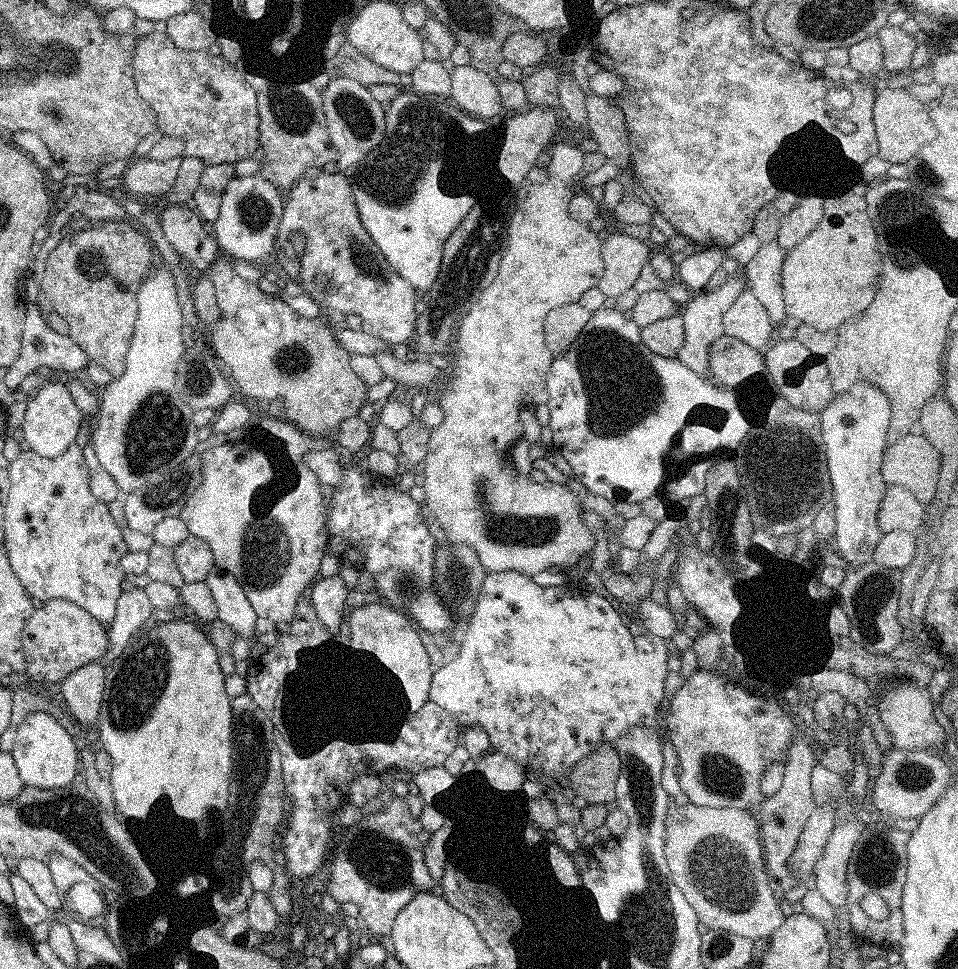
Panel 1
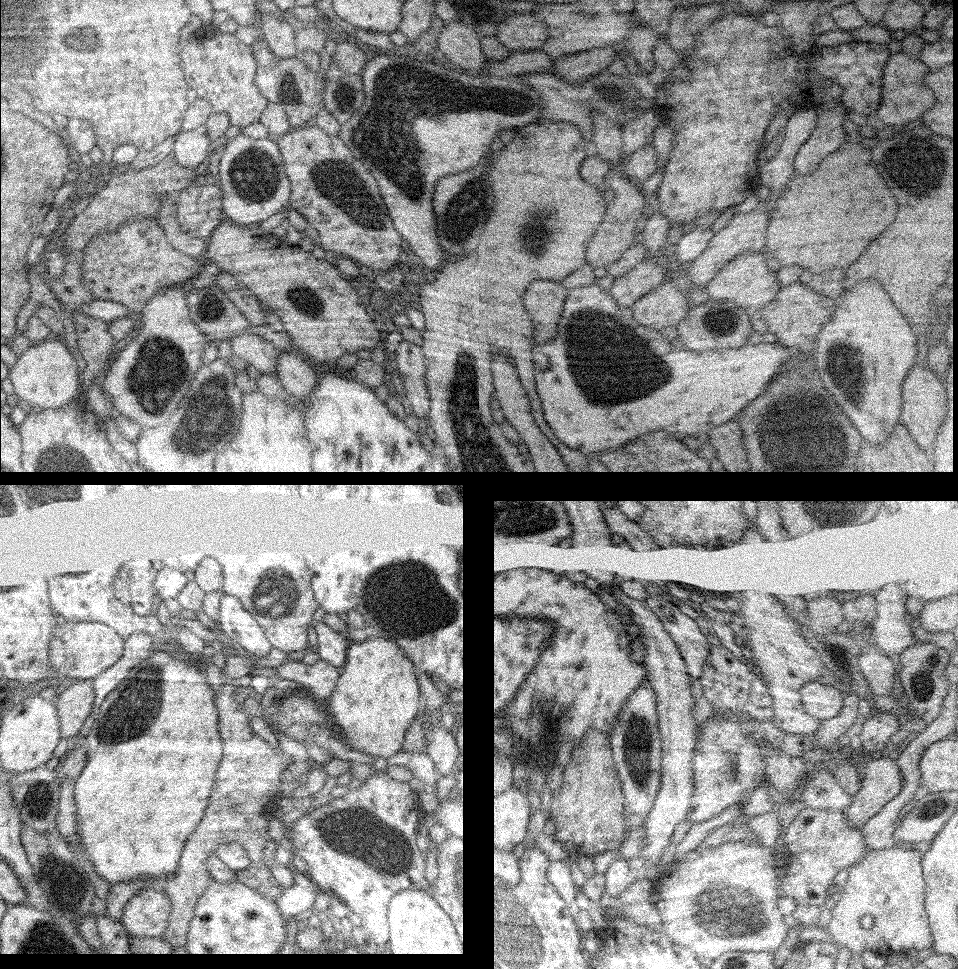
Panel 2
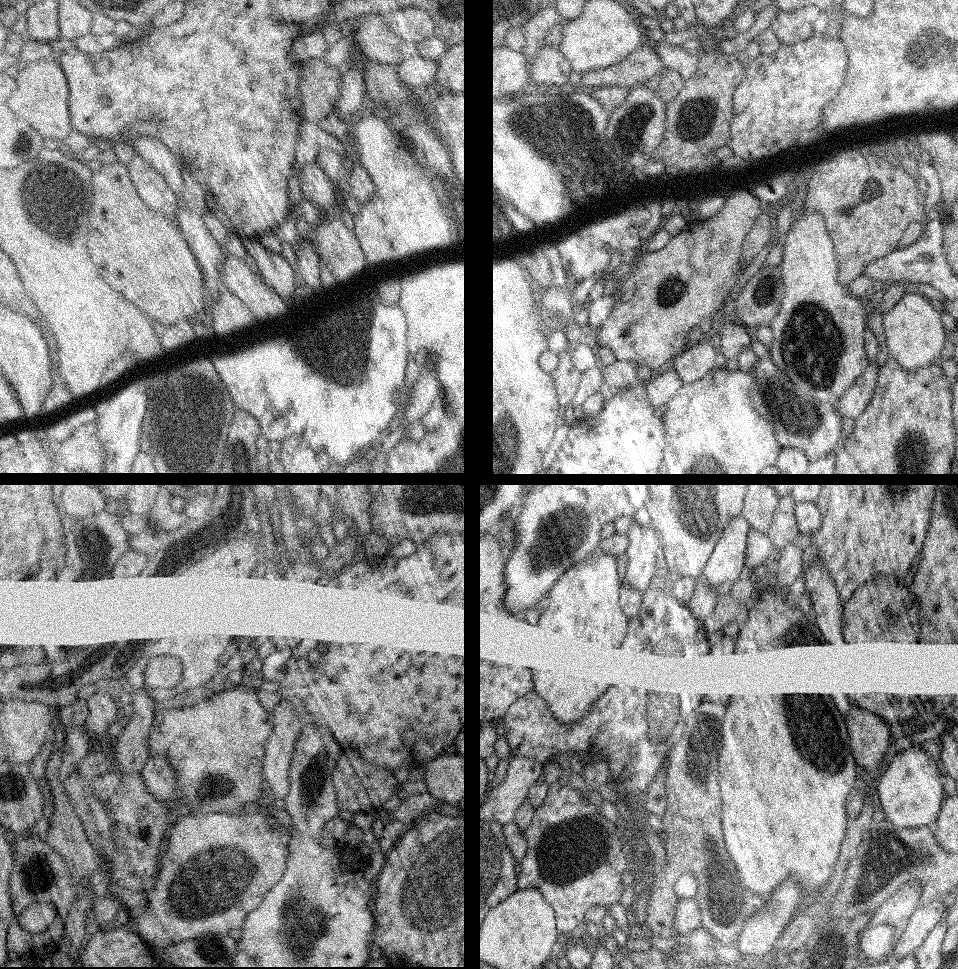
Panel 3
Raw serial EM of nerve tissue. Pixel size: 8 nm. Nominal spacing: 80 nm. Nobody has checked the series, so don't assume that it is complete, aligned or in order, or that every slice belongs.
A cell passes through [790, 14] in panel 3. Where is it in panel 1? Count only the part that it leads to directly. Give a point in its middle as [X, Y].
[190, 31]

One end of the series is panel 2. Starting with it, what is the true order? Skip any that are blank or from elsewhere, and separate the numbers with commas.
2, 3, 1

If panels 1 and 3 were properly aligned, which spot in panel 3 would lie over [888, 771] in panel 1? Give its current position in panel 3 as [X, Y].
[34, 780]

